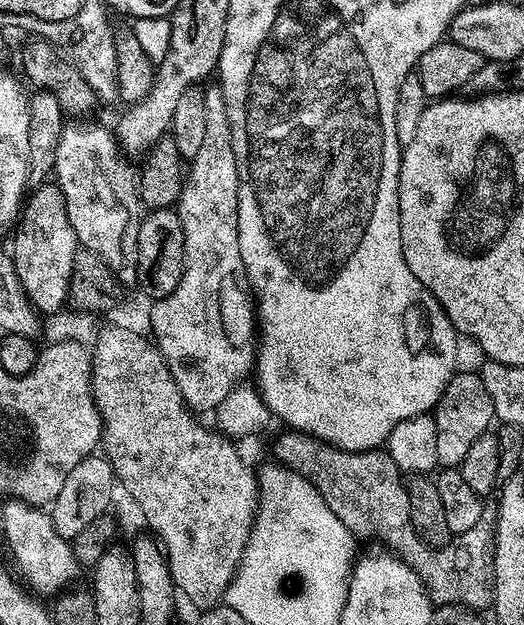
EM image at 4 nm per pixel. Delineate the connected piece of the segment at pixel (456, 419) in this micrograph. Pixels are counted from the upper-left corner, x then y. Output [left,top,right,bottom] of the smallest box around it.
[431,370,495,469]

